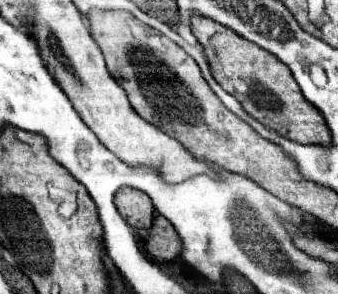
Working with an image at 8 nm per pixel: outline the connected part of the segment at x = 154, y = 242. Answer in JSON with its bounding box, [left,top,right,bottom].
[146,216,182,260]

